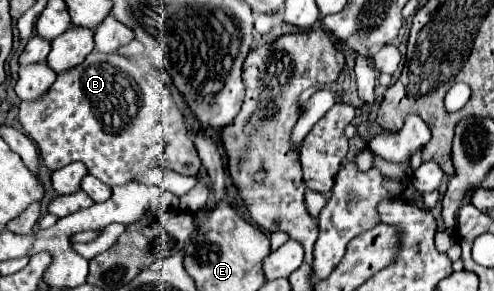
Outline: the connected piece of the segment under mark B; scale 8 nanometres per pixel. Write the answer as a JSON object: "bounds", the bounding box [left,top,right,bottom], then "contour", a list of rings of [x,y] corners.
{"bounds":[19,50,201,186],"contour":[[[93,50],[93,54],[89,54],[89,58],[81,62],[81,66],[59,74],[57,82],[53,82],[45,98],[39,98],[37,102],[21,102],[19,122],[23,124],[25,132],[35,140],[41,158],[49,170],[59,170],[79,160],[87,166],[91,176],[99,178],[107,186],[131,182],[151,166],[169,168],[185,176],[197,176],[201,170],[193,138],[187,132],[183,116],[171,100],[161,76],[151,74],[149,80],[135,62],[119,54],[101,54]]]}

